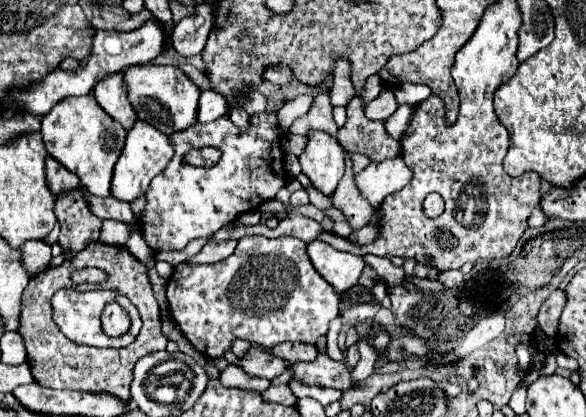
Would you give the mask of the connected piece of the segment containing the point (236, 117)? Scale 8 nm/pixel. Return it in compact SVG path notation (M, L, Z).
M239 106L229 108L227 116L229 116L229 118L231 118L231 122L233 122L233 124L237 124L239 128L245 128L245 124L249 124L249 114L247 114L243 108L239 108Z

